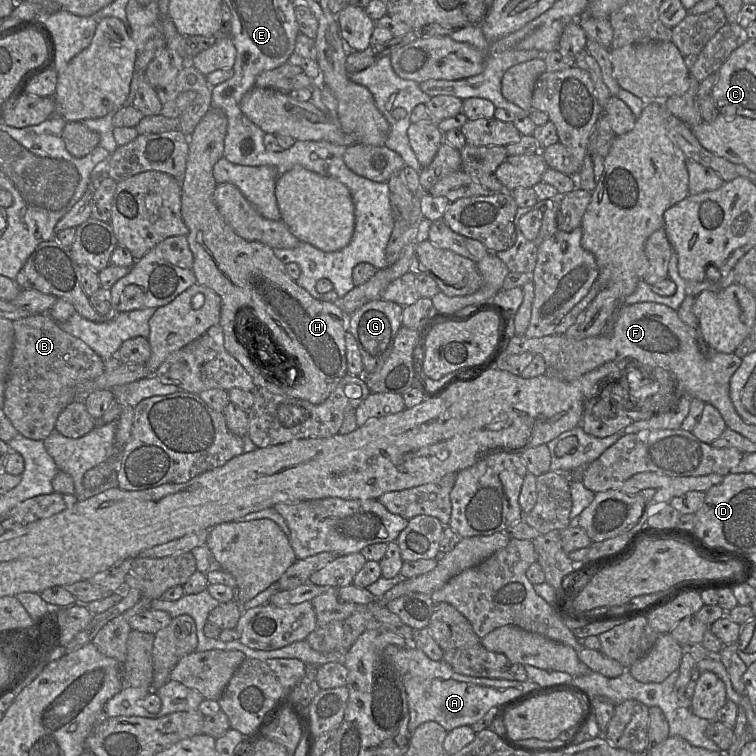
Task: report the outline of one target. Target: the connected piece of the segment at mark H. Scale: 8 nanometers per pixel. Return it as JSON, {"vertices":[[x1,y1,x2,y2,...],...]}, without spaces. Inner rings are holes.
{"vertices":[[211,107,188,137,186,171,181,181,181,215,189,230,186,237,193,255,192,271,198,284,211,288,220,296,219,325,224,333,224,347,244,367,254,384,274,393,321,404,347,374,345,335,348,316,336,304,315,299,289,276,286,265,275,256,271,247,241,238,219,213,214,201,217,182,213,167,223,157,227,127,225,113],[249,306,262,322,255,323,260,326,261,334,246,334,246,343,240,345,236,338,241,339,241,328,245,332,245,322,240,320,239,328,235,327,237,313,240,307],[270,342,278,345,282,363,274,361,271,366,261,361,263,355,256,349,265,345,264,350,270,350,273,348],[290,369,295,374,286,376],[271,374,282,375,284,381,290,381,287,385,295,385,277,386,273,384]]}

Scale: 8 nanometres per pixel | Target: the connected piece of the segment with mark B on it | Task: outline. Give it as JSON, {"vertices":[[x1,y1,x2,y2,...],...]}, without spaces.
{"vertices":[[47,313,35,314,29,317,20,318,13,321,14,342,13,342,13,350,12,350,12,355,8,368,6,383,5,383,4,405,2,407,2,410,6,415,6,417,11,422,11,424,13,425,13,427,22,436,32,440,43,441,53,431,56,431,55,424,61,411,72,401,82,400,82,399,76,399,76,391,74,390,74,386,98,377,105,370,105,361,103,361,102,358,96,352,94,352,85,342,80,340,79,338,74,337,71,334,63,331,59,325,60,324,54,321]]}

